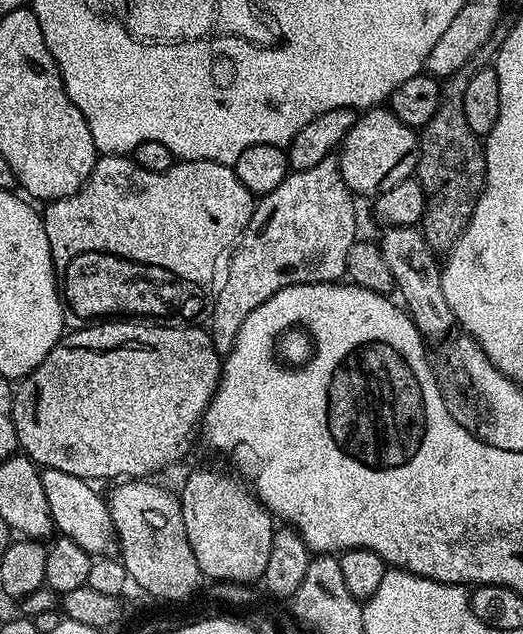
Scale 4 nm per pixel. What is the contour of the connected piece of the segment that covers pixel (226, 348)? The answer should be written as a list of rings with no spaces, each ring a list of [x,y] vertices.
[[[333,155],[324,158],[324,162],[312,166],[312,170],[291,171],[290,175],[284,178],[284,182],[276,186],[276,190],[272,190],[255,203],[254,213],[248,222],[245,235],[270,237],[262,241],[250,240],[246,245],[243,243],[233,249],[234,257],[230,260],[226,281],[223,282],[222,289],[221,284],[217,289],[216,299],[208,316],[208,331],[219,356],[225,358],[232,350],[236,334],[240,326],[244,326],[244,318],[248,318],[248,314],[252,314],[252,310],[256,310],[260,302],[268,302],[268,298],[272,298],[272,294],[276,294],[281,288],[293,284],[332,284],[346,276],[348,250],[352,250],[359,235],[354,203],[355,197],[344,182],[338,169],[338,161]]]

